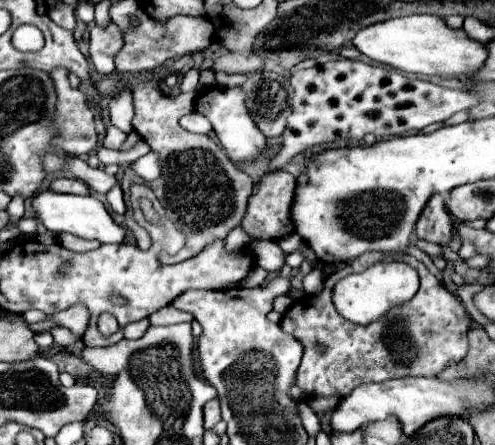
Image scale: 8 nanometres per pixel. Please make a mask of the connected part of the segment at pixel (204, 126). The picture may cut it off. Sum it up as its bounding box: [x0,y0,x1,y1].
[181,112,211,134]

